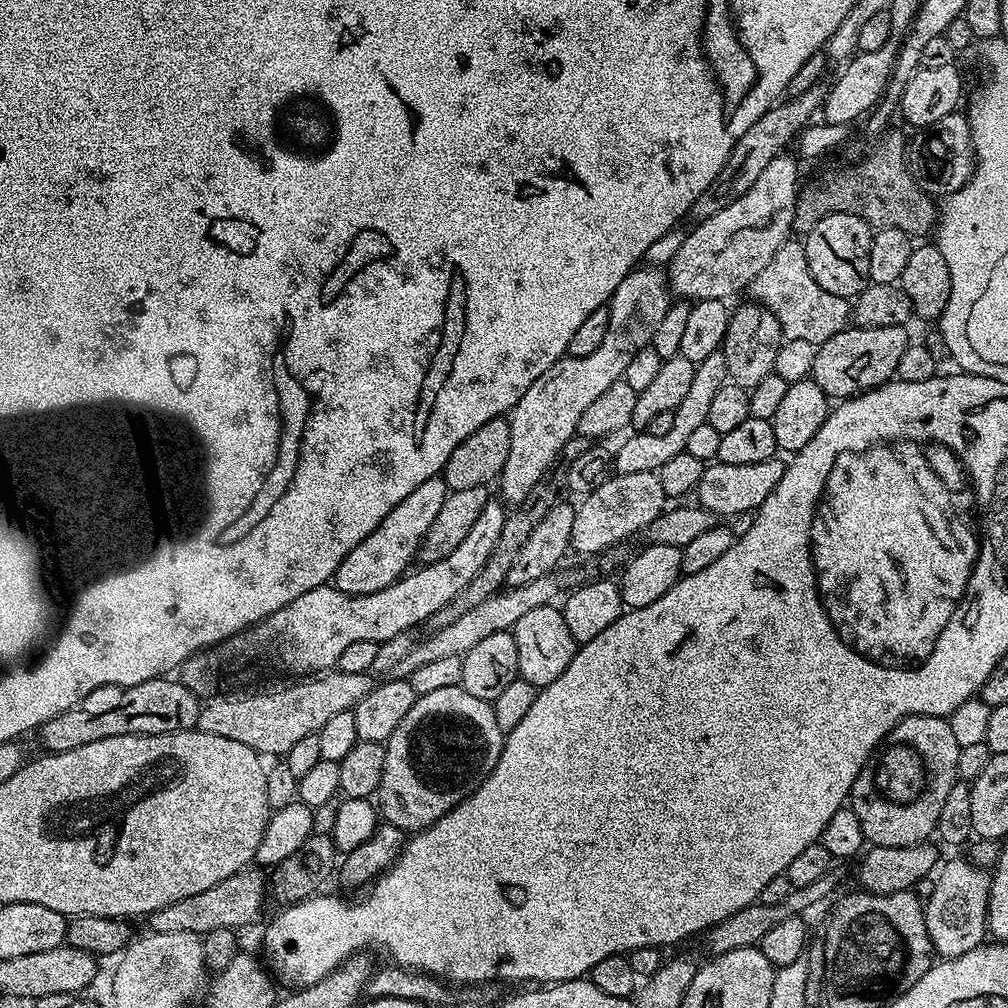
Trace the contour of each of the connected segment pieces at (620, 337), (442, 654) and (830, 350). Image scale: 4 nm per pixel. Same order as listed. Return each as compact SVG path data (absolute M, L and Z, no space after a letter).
M637 267L614 290L610 301L606 338L602 338L602 346L594 350L594 354L585 356L565 355L542 378L538 378L522 394L510 413L510 454L506 458L506 466L500 471L498 485L499 495L509 505L520 504L530 488L543 476L543 472L554 462L556 455L562 450L568 439L577 435L578 418L586 414L586 406L608 390L615 380L621 379L630 366L630 358L638 354L638 350L649 347L654 330L658 330L658 322L666 318L670 307L670 289L668 278L663 267Z
M557 570L542 578L534 578L534 582L526 582L526 586L505 587L493 594L492 597L486 598L484 602L479 603L474 610L467 611L462 618L457 619L450 626L446 626L445 629L431 631L426 640L424 638L417 639L410 654L406 654L406 658L402 658L402 662L398 662L394 666L391 675L396 678L410 677L414 674L414 670L419 670L420 667L435 662L435 660L454 658L455 656L464 657L470 650L474 650L474 646L478 646L478 642L484 641L489 634L512 632L518 618L523 618L530 610L538 610L538 606L552 604L556 595L559 597L561 594L567 593L570 586L577 583L574 575L570 574L565 579L562 573L563 571Z
M899 324L877 328L846 327L834 334L834 338L826 338L826 342L818 345L810 379L822 386L828 397L836 402L850 400L872 388L887 384L896 376L902 350L909 346L908 330Z

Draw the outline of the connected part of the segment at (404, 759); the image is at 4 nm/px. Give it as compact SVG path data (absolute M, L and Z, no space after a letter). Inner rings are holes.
M460 684L434 690L431 694L417 696L410 714L398 722L398 730L386 741L386 770L382 770L382 782L378 793L378 812L387 823L398 826L406 834L415 834L429 828L442 818L458 802L484 781L494 770L504 749L505 732L498 730L491 703L474 698Z

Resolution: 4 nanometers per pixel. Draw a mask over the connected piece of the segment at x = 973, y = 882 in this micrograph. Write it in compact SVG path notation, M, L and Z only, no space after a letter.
M968 858L948 860L939 865L933 884L934 892L928 900L923 901L926 930L930 934L933 953L937 957L953 960L985 943L991 875L972 864Z

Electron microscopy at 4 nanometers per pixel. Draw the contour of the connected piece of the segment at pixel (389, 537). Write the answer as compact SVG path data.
M440 476L430 478L422 482L422 486L416 487L411 494L406 494L386 518L371 532L338 566L334 577L334 586L351 596L365 596L374 594L378 590L386 590L401 576L405 575L413 567L412 559L417 559L420 544L426 538L426 530L438 518L438 510L442 510L442 502L446 502L450 489Z

